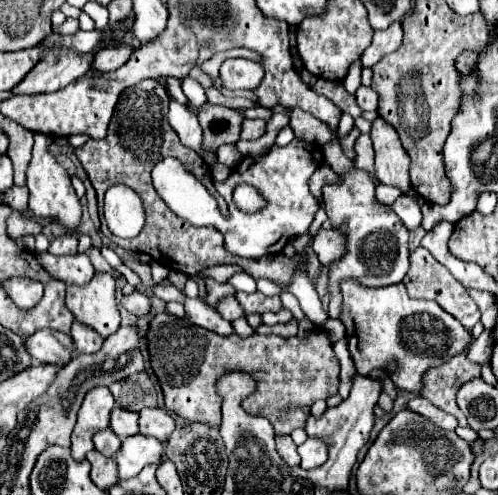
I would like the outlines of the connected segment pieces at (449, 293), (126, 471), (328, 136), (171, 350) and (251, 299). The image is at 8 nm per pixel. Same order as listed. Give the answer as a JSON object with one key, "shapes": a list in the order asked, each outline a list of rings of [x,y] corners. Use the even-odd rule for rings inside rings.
{"shapes":[[[[417,247],[411,253],[411,267],[409,267],[409,271],[403,279],[403,285],[407,287],[409,297],[413,297],[413,299],[433,299],[447,313],[451,313],[455,319],[459,319],[467,329],[473,329],[473,325],[481,319],[481,313],[479,313],[475,301],[469,297],[467,289],[437,259],[433,259],[433,255],[423,247]]],[[[141,433],[135,437],[127,437],[121,449],[115,453],[121,479],[135,477],[141,473],[143,467],[159,463],[161,459],[163,459],[163,443],[153,437],[145,437]]],[[[275,105],[275,107],[271,107],[271,111],[273,113],[289,111],[289,117],[291,117],[289,125],[291,125],[295,137],[301,139],[301,141],[325,145],[325,143],[329,143],[331,139],[337,137],[335,131],[331,131],[329,127],[323,127],[323,123],[319,123],[319,119],[315,119],[313,115],[307,115],[301,109],[289,109],[289,107],[283,107],[283,105]]],[[[159,313],[149,321],[147,347],[151,369],[161,385],[167,409],[183,419],[217,429],[221,425],[221,399],[215,393],[215,379],[223,375],[223,371],[243,369],[257,379],[257,393],[247,397],[241,407],[249,415],[269,419],[277,435],[289,435],[293,429],[305,427],[311,405],[319,399],[337,395],[341,383],[339,361],[321,327],[313,329],[305,339],[285,339],[279,335],[251,335],[243,339],[235,333],[221,337],[187,319]]],[[[255,291],[255,293],[235,293],[235,297],[237,297],[237,301],[239,301],[239,305],[243,307],[243,311],[245,311],[245,315],[249,315],[249,313],[267,313],[267,311],[279,311],[283,305],[281,305],[281,301],[277,299],[277,297],[267,297],[267,295],[263,295],[263,293],[259,293],[259,291]]]]}

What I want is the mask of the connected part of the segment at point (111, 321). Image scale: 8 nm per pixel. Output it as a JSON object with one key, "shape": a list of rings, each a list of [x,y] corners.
{"shape":[[[97,271],[87,285],[69,285],[65,305],[75,319],[95,327],[103,339],[119,327],[121,315],[115,301],[115,279],[111,273]]]}

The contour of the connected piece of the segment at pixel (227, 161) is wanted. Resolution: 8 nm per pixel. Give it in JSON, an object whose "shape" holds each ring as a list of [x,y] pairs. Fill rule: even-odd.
{"shape":[[[235,144],[222,145],[216,152],[216,160],[229,168],[233,168],[237,163],[240,163],[241,159],[243,159],[243,155],[237,151]]]}

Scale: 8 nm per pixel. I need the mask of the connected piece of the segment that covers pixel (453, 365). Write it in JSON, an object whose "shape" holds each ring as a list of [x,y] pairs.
{"shape":[[[457,355],[457,359],[451,359],[449,363],[427,371],[421,395],[431,399],[431,403],[437,403],[439,409],[455,415],[459,419],[459,425],[467,425],[465,415],[457,406],[456,396],[462,384],[477,377],[481,377],[481,367],[471,363],[467,355]]]}

